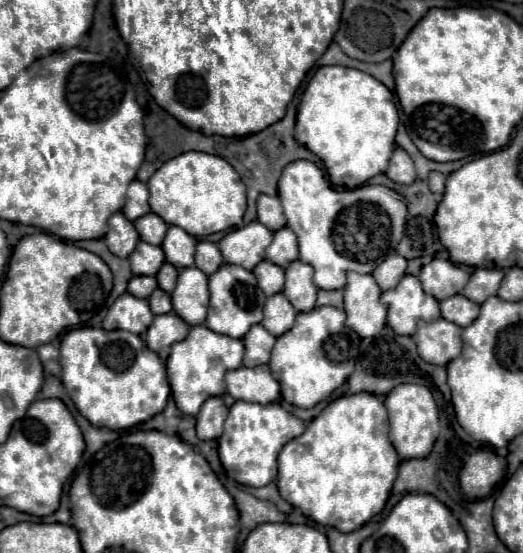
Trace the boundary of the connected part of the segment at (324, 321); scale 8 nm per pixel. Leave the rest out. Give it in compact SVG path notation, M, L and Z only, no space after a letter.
M320 306L310 312L300 312L296 316L296 324L292 326L292 330L276 338L270 358L270 370L274 378L278 378L278 384L282 388L282 398L286 402L300 408L312 408L324 398L328 398L352 374L354 370L352 364L334 362L324 352L324 340L336 332L342 332L344 320L346 320L344 310L334 306Z

